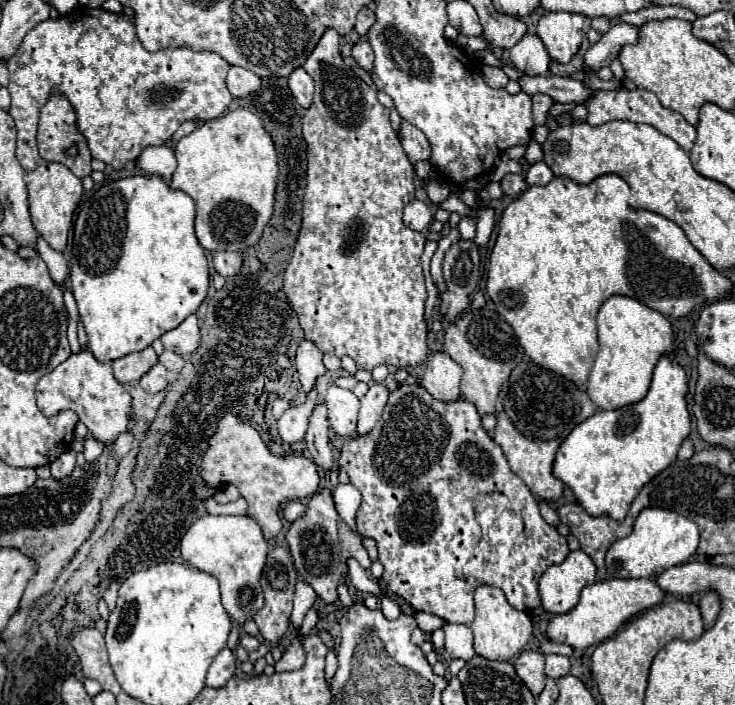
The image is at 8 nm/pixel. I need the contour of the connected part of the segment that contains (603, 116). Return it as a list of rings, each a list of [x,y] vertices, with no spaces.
[[[646,89],[596,91],[594,99],[590,99],[590,103],[586,103],[586,109],[588,109],[586,123],[590,123],[590,125],[602,125],[602,123],[608,123],[608,121],[614,121],[614,119],[624,119],[624,121],[632,121],[632,123],[646,123],[646,125],[656,127],[662,135],[672,137],[686,153],[692,149],[694,139],[696,139],[696,127],[690,125],[680,113],[662,107],[658,97],[652,91],[646,91]]]

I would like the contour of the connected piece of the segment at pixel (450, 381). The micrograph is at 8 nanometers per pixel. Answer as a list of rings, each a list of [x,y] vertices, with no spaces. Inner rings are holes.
[[[436,353],[422,375],[420,385],[438,401],[456,401],[460,397],[462,367],[446,353]]]

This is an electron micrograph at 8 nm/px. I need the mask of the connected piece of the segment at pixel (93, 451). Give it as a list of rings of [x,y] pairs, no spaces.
[[[92,435],[86,437],[86,449],[84,449],[84,457],[86,457],[86,463],[94,463],[100,455],[102,455],[104,447],[102,443],[98,443]]]

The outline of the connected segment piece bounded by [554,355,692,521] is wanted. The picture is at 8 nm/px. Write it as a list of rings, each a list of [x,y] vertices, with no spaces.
[[[664,355],[654,369],[650,391],[642,401],[612,411],[598,411],[572,429],[572,433],[558,447],[554,459],[554,475],[574,491],[576,501],[590,515],[594,517],[606,515],[610,519],[622,521],[630,509],[630,503],[640,493],[640,489],[676,459],[682,441],[690,435],[692,421],[686,395],[688,395],[688,375],[684,367]]]

